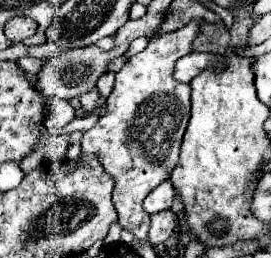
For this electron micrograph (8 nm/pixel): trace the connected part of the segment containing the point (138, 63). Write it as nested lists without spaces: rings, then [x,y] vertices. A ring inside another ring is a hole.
[[[192,19],[190,23],[186,23],[184,27],[180,27],[176,31],[164,33],[156,39],[150,39],[144,51],[130,57],[126,61],[126,65],[116,73],[114,89],[112,89],[110,97],[106,99],[108,113],[104,117],[100,117],[98,123],[90,131],[86,131],[82,137],[82,153],[96,155],[100,159],[100,165],[106,169],[106,173],[110,177],[114,177],[114,181],[116,181],[112,201],[118,211],[118,223],[124,229],[130,229],[136,235],[136,239],[140,239],[140,241],[146,241],[148,225],[150,225],[150,215],[142,209],[142,201],[156,185],[166,181],[170,171],[174,169],[174,165],[178,161],[178,153],[180,153],[182,135],[186,131],[188,117],[190,117],[190,85],[178,83],[174,79],[174,65],[180,57],[192,53],[192,43],[200,33],[202,23],[204,23],[204,19]]]

